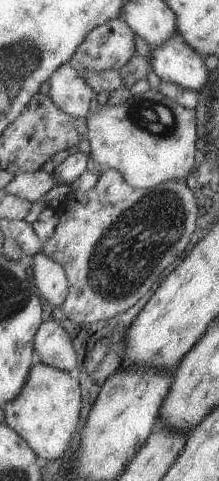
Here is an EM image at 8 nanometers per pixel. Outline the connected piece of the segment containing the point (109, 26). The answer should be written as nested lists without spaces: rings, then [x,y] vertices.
[[[120,19],[109,20],[91,29],[68,60],[77,75],[119,70],[135,55],[133,31]]]

